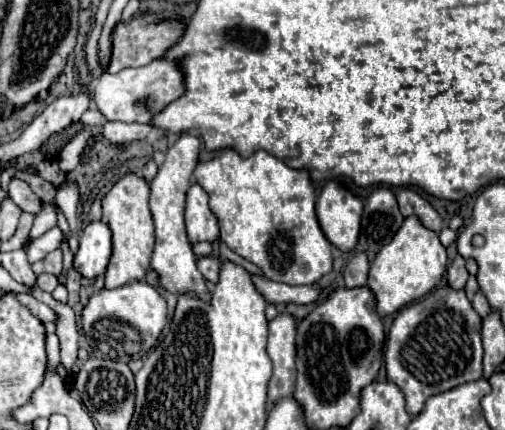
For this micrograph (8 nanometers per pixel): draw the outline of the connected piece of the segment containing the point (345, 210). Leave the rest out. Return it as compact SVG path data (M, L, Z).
M328 181L316 201L318 223L330 245L348 253L358 243L362 201L336 181Z

